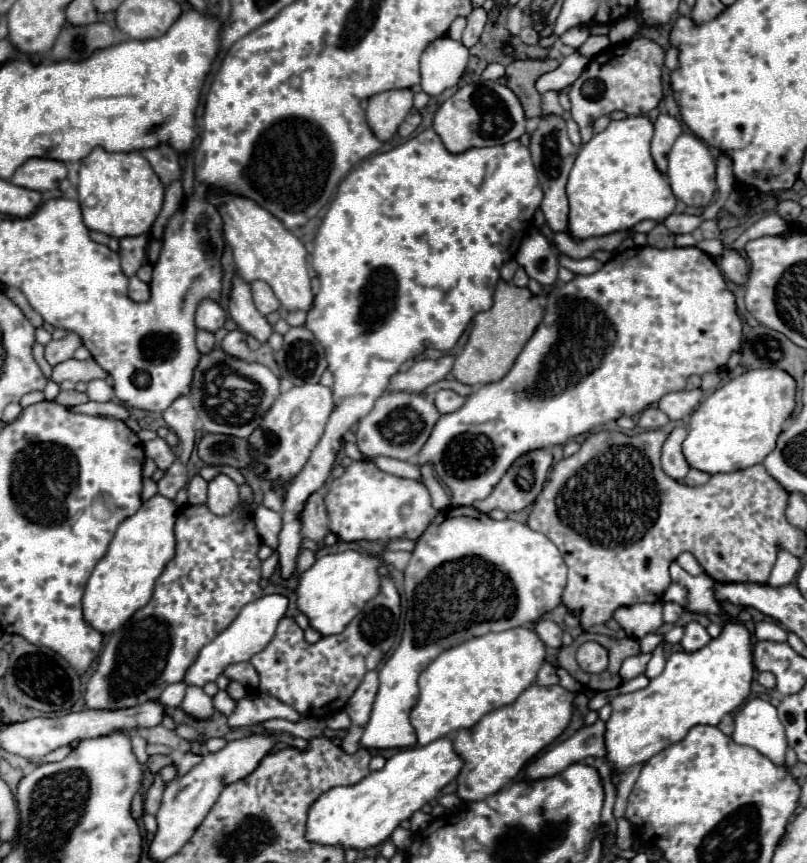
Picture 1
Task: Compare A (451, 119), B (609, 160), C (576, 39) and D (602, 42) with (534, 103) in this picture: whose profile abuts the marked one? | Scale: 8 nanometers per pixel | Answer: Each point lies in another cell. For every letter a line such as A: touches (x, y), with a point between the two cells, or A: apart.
A: touches (514, 94)
B: apart
C: apart
D: apart

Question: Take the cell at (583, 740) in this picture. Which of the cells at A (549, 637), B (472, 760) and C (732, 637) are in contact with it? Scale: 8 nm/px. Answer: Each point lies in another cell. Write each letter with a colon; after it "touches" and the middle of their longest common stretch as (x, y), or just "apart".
A: apart
B: touches (537, 755)
C: touches (604, 740)

